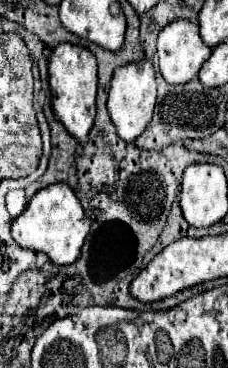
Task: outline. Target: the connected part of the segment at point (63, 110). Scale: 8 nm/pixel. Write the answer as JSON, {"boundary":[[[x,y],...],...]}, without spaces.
{"boundary":[[[60,43],[50,57],[48,73],[50,73],[52,109],[56,117],[66,127],[66,131],[70,131],[74,139],[84,143],[96,117],[96,89],[98,89],[96,57],[86,47],[72,45],[72,43]]]}

